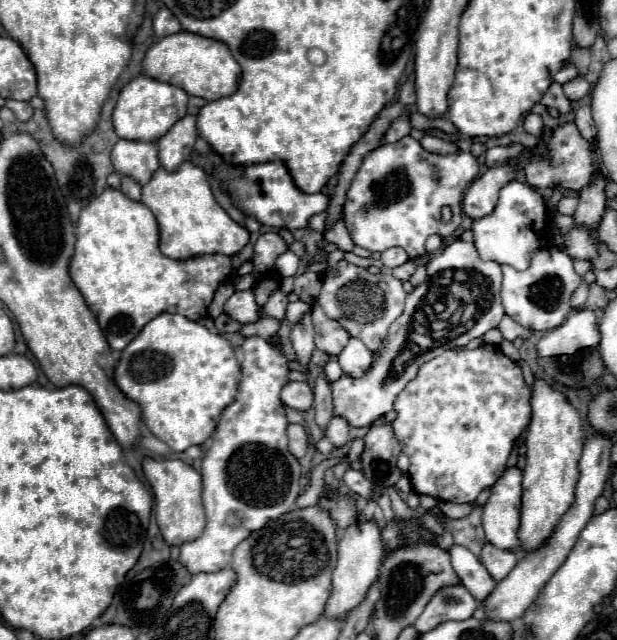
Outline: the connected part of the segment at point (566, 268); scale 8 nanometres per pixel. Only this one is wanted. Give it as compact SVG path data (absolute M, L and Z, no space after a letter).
M545 247L533 253L531 265L525 271L517 271L511 265L501 267L503 267L501 299L505 313L511 319L533 331L551 331L565 321L565 317L571 311L569 305L571 295L581 283L581 277L573 269L573 259L567 257L567 253L555 247Z

